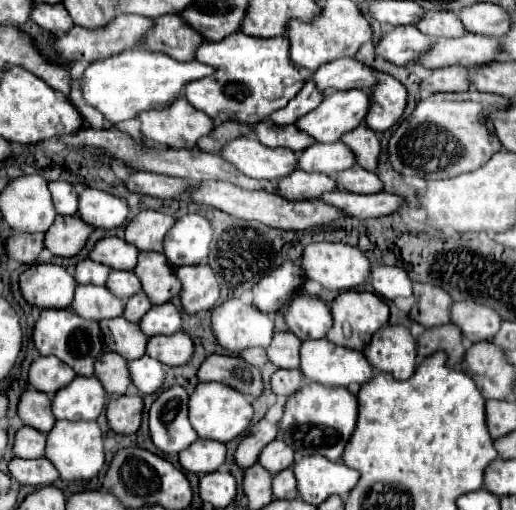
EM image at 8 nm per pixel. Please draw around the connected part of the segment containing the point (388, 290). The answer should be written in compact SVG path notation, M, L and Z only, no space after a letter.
M373 266L371 268L371 286L375 288L375 294L387 298L387 300L395 300L399 296L411 296L413 290L413 282L407 276L407 272L401 266Z

